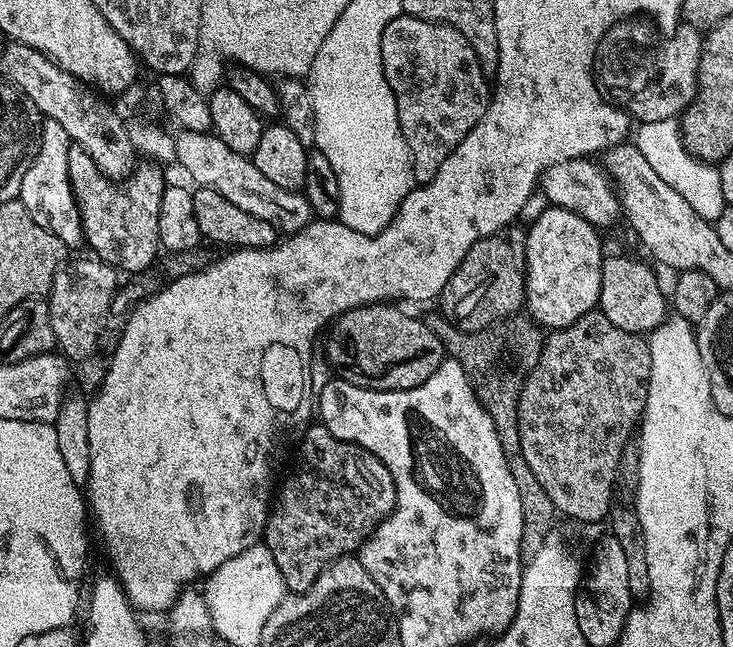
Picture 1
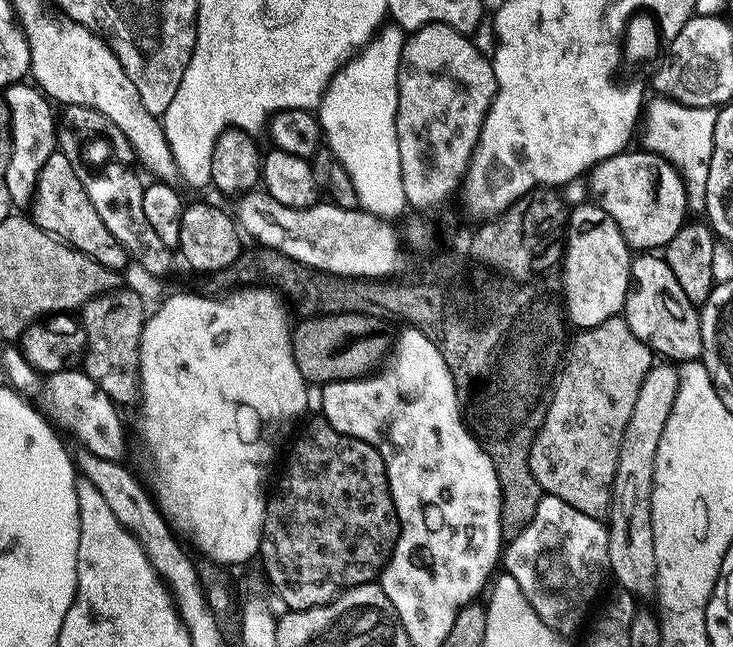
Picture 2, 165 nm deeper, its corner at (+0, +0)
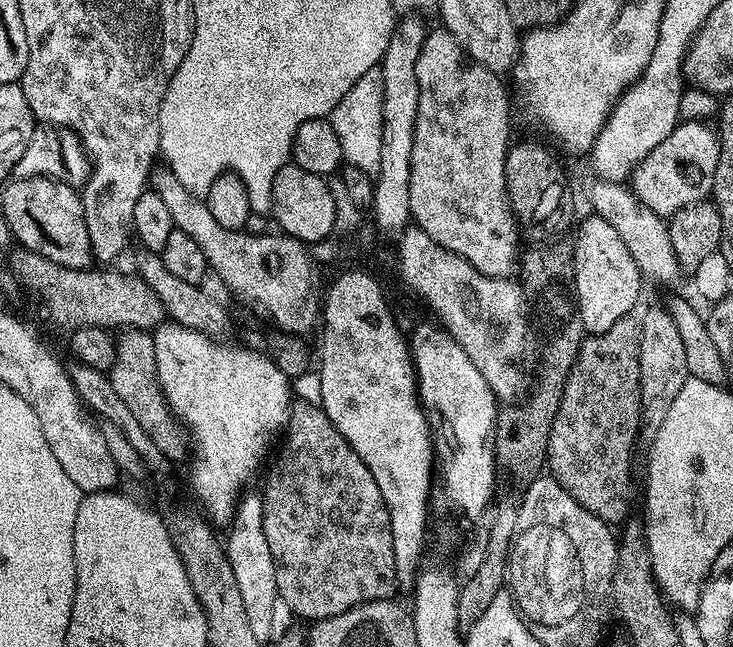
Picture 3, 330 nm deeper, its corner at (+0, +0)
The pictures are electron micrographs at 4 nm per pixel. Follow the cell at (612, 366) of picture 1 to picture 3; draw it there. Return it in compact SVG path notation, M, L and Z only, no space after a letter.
M629 314L614 322L610 330L585 335L549 432L547 471L590 514L609 526L623 525L632 508L632 455L636 452L636 439L641 436L640 322Z

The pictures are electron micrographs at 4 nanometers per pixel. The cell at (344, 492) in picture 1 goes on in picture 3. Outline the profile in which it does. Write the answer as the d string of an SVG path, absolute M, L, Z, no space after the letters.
M293 399L292 409L288 412L288 423L282 433L284 449L280 457L272 464L268 477L264 480L262 495L264 497L264 509L262 510L262 530L266 530L266 542L270 545L270 554L274 558L274 574L276 575L277 597L296 616L305 616L308 622L325 620L331 616L342 614L359 604L365 604L371 600L391 600L397 594L398 581L396 578L396 563L394 562L394 534L390 526L390 514L386 502L382 498L382 490L378 490L378 482L374 482L374 474L366 466L363 458L356 453L354 446L338 434L338 426L330 422L330 418L319 404L311 404L300 399Z

